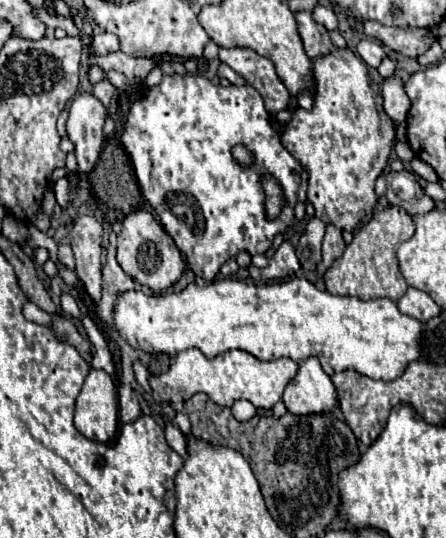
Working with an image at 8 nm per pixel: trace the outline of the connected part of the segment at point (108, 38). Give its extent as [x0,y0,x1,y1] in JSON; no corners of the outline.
[92,32,120,56]

